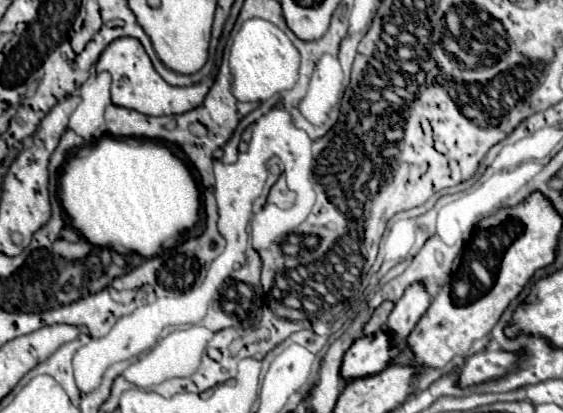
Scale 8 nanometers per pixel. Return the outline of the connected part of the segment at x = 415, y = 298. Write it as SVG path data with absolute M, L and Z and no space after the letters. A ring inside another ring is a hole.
M415 282L405 290L401 300L395 304L393 312L389 314L389 322L385 326L385 332L391 336L393 344L401 344L407 340L409 332L415 328L415 324L425 314L429 304L431 304L431 294L427 292L423 282Z

